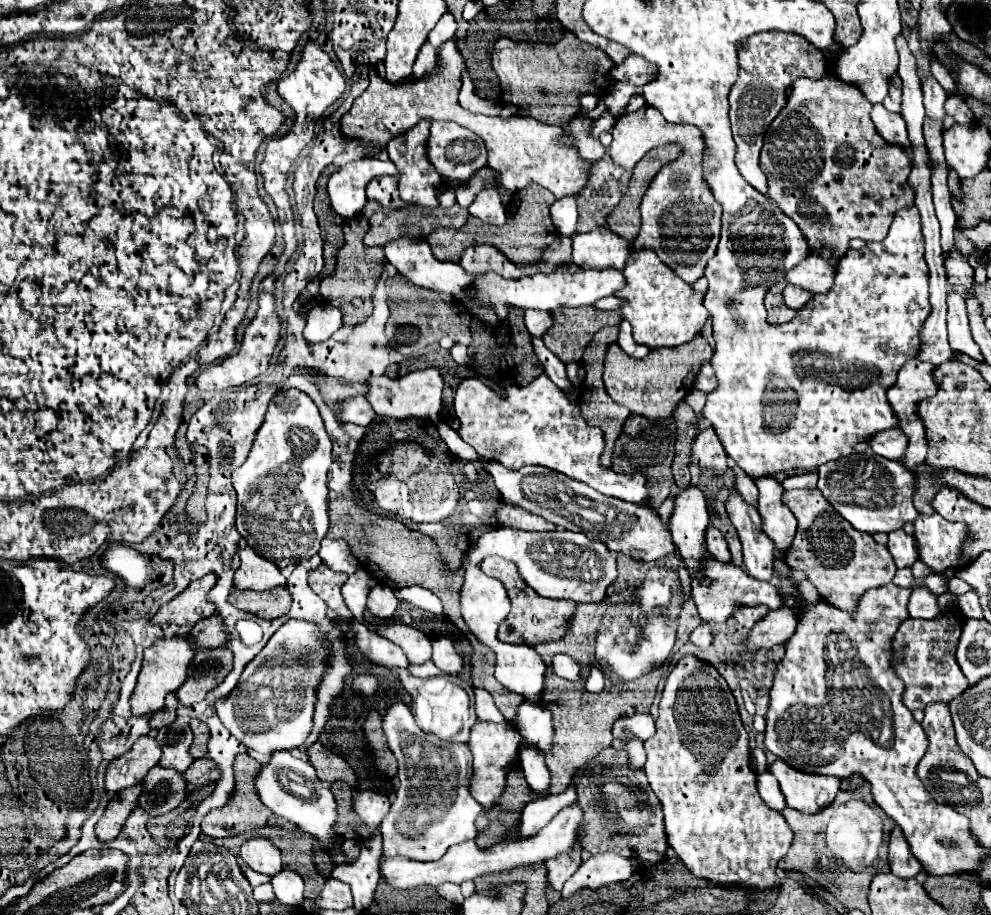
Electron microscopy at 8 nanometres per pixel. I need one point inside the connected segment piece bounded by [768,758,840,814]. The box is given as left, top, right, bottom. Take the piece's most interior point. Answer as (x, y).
(809, 793)

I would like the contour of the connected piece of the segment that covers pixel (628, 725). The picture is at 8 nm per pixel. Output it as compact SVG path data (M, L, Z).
M644 712L644 714L634 714L634 716L628 716L628 718L620 718L620 720L616 720L616 724L614 724L614 730L612 730L612 734L614 734L614 742L616 742L616 738L620 736L620 734L624 734L624 732L636 732L636 736L640 738L640 740L648 740L648 738L652 738L654 736L654 716L650 714L650 712Z

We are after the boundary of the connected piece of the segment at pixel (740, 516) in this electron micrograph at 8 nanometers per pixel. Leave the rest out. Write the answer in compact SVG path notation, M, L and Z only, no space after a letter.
M732 492L726 502L726 512L740 536L746 572L756 580L770 582L774 578L774 544L768 540L768 536L764 536L764 530L760 528L762 520L758 510L746 504L738 492Z

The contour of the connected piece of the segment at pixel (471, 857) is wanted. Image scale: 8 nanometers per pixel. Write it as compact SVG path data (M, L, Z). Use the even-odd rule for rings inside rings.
M572 804L564 810L560 810L548 826L544 826L538 834L524 838L524 840L514 840L514 842L502 842L494 844L492 848L476 848L474 840L456 844L448 848L444 858L436 862L416 862L408 858L382 858L380 860L380 874L400 890L408 888L418 888L418 886L440 886L442 882L456 882L462 884L464 880L474 880L476 876L486 876L486 874L500 874L500 872L512 872L516 868L532 868L536 864L542 864L558 854L568 854L576 846L576 828L582 820L582 810Z

